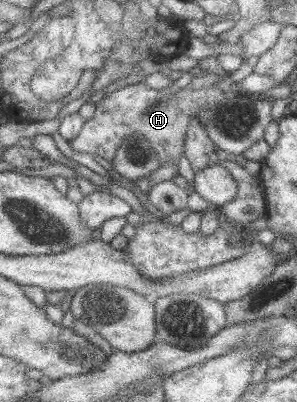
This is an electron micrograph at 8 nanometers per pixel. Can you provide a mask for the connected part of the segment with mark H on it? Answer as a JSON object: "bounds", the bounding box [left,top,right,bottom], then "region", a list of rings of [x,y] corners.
{"bounds":[68,82,274,166],"region":[[[143,82],[132,83],[108,93],[95,104],[92,117],[88,118],[81,130],[68,141],[70,150],[76,153],[96,154],[111,161],[124,138],[139,133],[145,137],[160,166],[165,163],[178,164],[184,154],[184,140],[189,120],[192,117],[206,132],[208,139],[221,151],[234,154],[237,158],[253,143],[262,139],[266,125],[274,119],[270,116],[273,100],[265,94],[242,94],[236,86],[224,92],[216,85],[206,89],[170,89],[155,91]]]}

